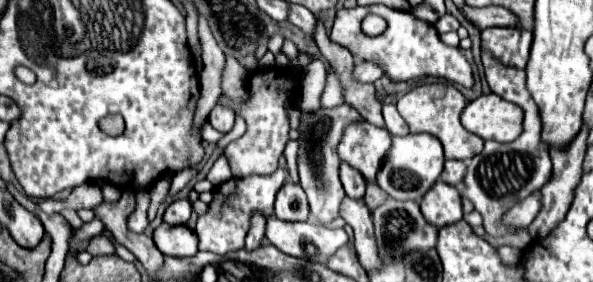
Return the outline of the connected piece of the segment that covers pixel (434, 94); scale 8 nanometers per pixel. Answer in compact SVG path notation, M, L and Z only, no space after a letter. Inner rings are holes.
M438 82L438 84L422 84L422 86L416 86L408 94L404 94L402 98L398 98L396 106L398 106L400 116L408 122L412 134L426 132L426 134L436 136L442 142L444 156L446 158L454 158L454 160L464 160L466 162L472 156L476 156L482 150L482 146L484 146L484 140L480 136L468 132L460 124L460 114L462 114L464 106L466 106L466 98L452 84Z

